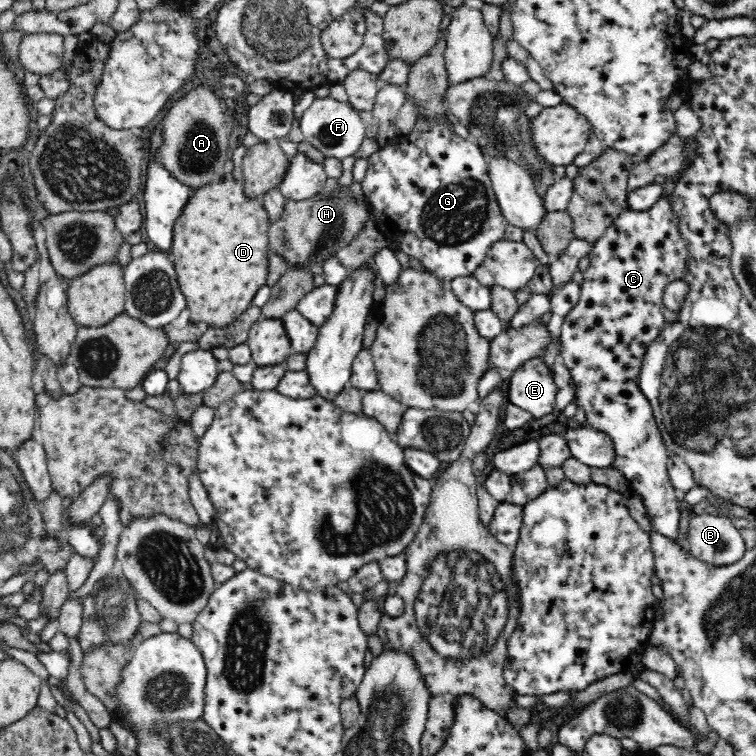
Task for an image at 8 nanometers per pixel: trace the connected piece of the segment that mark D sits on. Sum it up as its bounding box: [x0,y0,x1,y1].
[174,177,268,327]

